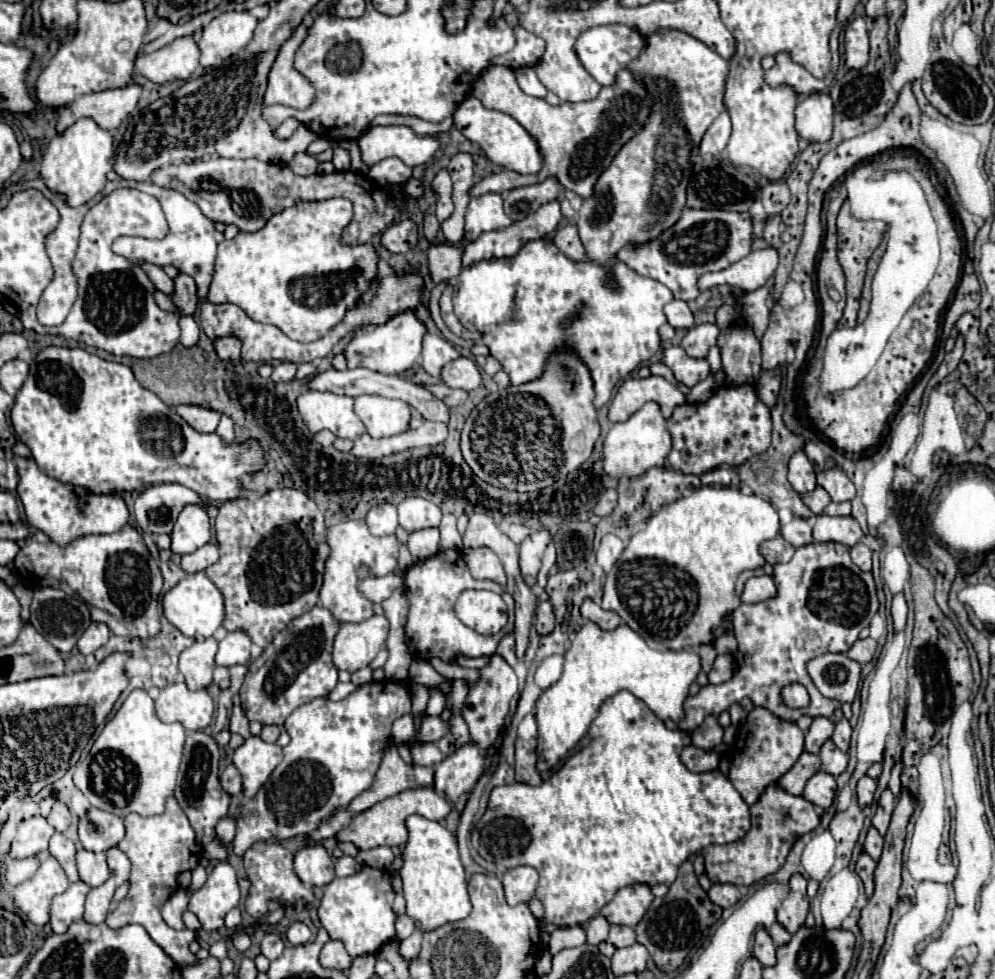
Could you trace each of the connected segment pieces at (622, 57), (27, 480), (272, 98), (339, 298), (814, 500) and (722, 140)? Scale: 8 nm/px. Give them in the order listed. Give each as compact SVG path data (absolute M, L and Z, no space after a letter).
M602 25L602 27L592 27L592 29L582 31L574 49L576 49L582 65L588 69L588 73L600 85L614 85L618 71L624 69L634 59L634 53L640 53L644 45L646 45L644 37L634 29L626 29L626 27L618 27L618 25Z
M18 459L18 497L24 505L28 523L40 531L44 531L52 543L66 547L74 539L82 535L102 535L114 533L128 521L128 509L122 497L118 495L88 495L86 505L82 505L80 497L74 493L72 485L60 483L52 477L46 477L38 467L28 467L26 459Z
M300 23L292 31L290 39L286 39L286 43L280 47L280 53L268 75L264 105L280 103L280 105L288 105L302 111L314 103L316 99L314 85L300 71L294 71L294 65L292 65L294 53L304 43L306 35L308 35L308 27Z
M334 197L326 201L306 201L270 217L266 227L260 231L242 231L234 239L222 241L218 245L218 257L214 265L216 273L208 291L208 301L236 303L250 319L276 325L294 341L310 343L322 339L344 319L346 311L358 307L358 303L378 279L380 253L374 249L374 245L346 245L340 241L342 229L350 223L352 217L353 205L348 199Z
M816 487L812 493L806 493L802 495L802 501L806 503L806 507L814 513L814 515L822 515L826 505L830 503L830 495L822 489L822 487Z
M722 111L714 119L714 123L708 127L708 131L704 133L704 139L700 143L700 153L718 155L726 147L728 139L730 139L730 115L726 111Z

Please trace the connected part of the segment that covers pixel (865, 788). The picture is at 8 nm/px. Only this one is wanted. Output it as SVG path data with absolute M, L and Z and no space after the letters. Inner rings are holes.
M864 775L860 781L858 781L858 803L862 809L870 807L872 801L874 801L874 791L876 791L876 781L870 779L868 775Z

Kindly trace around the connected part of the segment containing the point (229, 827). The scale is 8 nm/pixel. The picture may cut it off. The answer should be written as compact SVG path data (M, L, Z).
M224 817L218 825L216 825L216 837L222 845L226 843L232 843L234 839L234 829L236 829L236 821L230 819L230 817Z

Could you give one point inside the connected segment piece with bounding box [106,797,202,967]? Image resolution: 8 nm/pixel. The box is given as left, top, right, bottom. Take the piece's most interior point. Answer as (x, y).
(161, 846)

